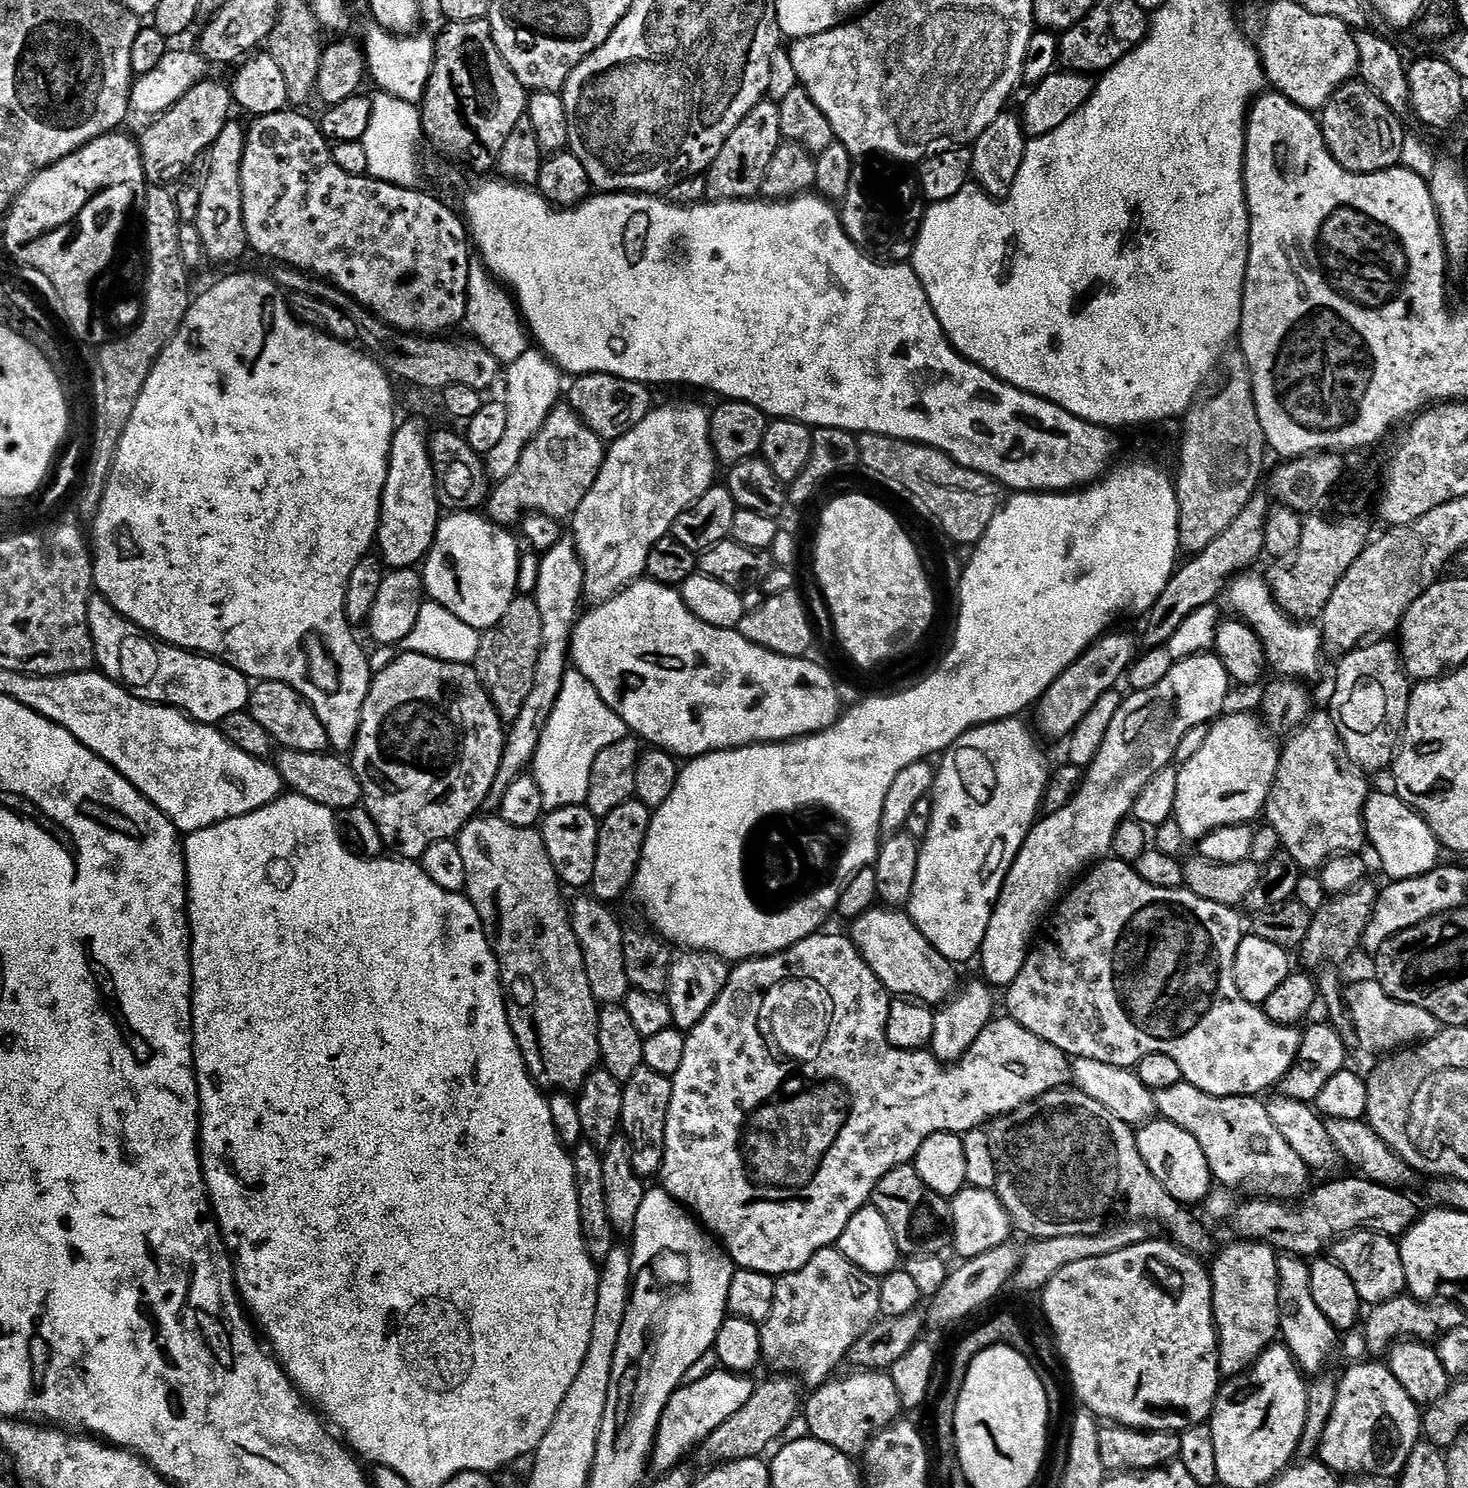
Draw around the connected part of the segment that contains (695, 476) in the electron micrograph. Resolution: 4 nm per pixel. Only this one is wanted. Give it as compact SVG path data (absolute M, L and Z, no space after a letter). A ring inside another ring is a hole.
M668 404L665 408L656 406L649 412L646 419L638 422L638 426L631 428L622 438L611 441L604 457L604 465L594 482L594 486L590 486L586 498L582 498L582 506L578 506L578 510L570 518L570 524L572 524L570 536L578 550L582 570L584 571L584 594L589 601L592 599L591 603L593 605L603 604L605 600L616 596L623 588L627 588L629 584L634 584L641 579L648 571L650 550L661 538L671 533L674 518L678 518L678 514L682 514L682 510L686 510L686 506L698 502L698 498L702 498L702 494L706 494L706 490L710 490L717 483L716 468L718 469L718 461L716 455L712 453L712 439L708 429L709 419L710 416L707 411L703 412L702 409L695 408L692 404Z

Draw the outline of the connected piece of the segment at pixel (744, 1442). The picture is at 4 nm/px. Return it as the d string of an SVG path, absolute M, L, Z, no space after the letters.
M776 1374L765 1384L757 1383L750 1394L750 1402L722 1422L713 1433L699 1445L698 1453L705 1460L705 1465L727 1464L729 1460L745 1460L751 1456L760 1458L764 1451L787 1430L792 1419L797 1419L802 1408L802 1388L793 1377L787 1374Z

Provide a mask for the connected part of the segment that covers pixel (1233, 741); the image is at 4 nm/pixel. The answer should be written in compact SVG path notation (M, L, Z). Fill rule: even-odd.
M1252 712L1221 715L1212 721L1206 742L1190 762L1179 765L1174 825L1192 842L1219 828L1247 825L1263 813L1278 770L1281 749ZM1255 717L1255 718L1254 718Z

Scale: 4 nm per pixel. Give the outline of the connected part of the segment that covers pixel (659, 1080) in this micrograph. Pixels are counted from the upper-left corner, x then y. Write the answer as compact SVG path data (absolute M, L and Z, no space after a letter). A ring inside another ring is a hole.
M649 1068L634 1070L629 1080L623 1081L622 1121L623 1135L628 1137L632 1148L632 1165L641 1178L655 1177L662 1166L664 1153L664 1131L666 1130L666 1114L670 1110L670 1094L672 1081L662 1074L654 1074Z

